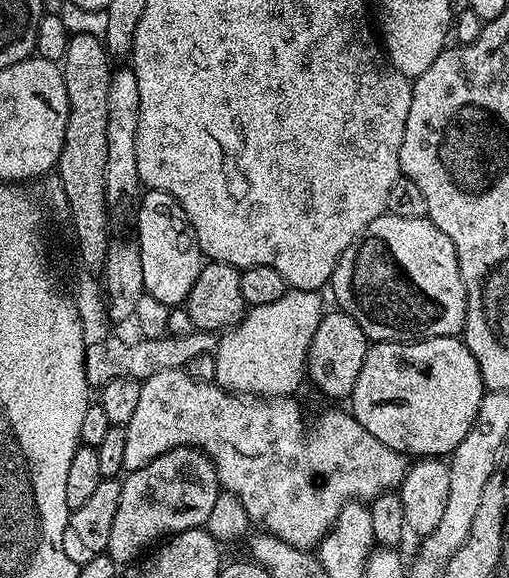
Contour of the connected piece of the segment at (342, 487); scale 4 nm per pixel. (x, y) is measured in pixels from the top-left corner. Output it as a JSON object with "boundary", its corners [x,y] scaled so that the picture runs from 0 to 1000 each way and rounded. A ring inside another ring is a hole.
{"boundary":[[[360,638],[301,645],[301,652],[279,657],[269,708],[246,735],[246,810],[277,811],[342,773],[389,773],[415,792],[432,844],[481,874],[481,888],[511,920],[578,946],[625,948],[680,870],[727,867],[741,856],[774,851],[800,824],[804,794],[764,777],[764,770],[749,770],[682,708],[642,711],[603,739],[580,694],[572,687],[472,687],[420,659],[379,659]]]}

